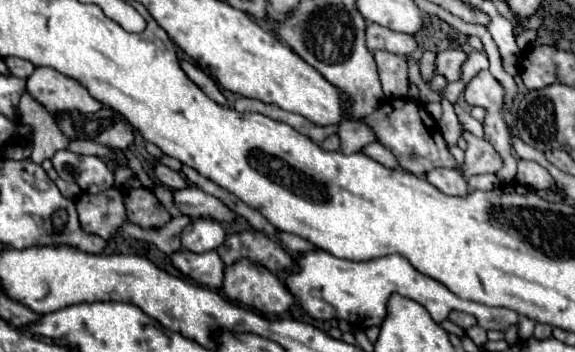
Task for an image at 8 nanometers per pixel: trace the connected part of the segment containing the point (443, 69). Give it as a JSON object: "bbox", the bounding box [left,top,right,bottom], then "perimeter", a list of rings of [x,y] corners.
{"bbox":[436,49,468,81],"perimeter":[[[448,49],[448,51],[442,51],[438,53],[436,57],[436,67],[438,67],[438,73],[444,75],[450,81],[458,81],[460,75],[462,75],[462,63],[468,59],[468,55],[460,49]]]}

